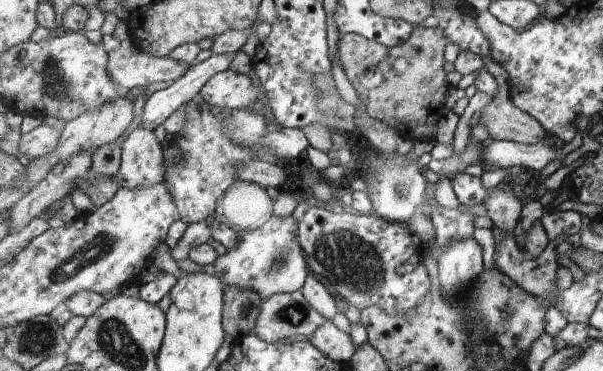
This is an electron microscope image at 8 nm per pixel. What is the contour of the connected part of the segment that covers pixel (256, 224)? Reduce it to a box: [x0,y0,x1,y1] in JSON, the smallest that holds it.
[216,180,274,233]

